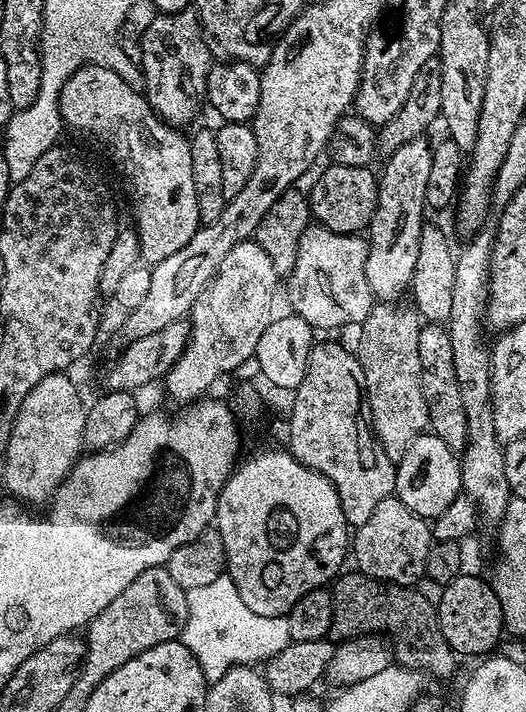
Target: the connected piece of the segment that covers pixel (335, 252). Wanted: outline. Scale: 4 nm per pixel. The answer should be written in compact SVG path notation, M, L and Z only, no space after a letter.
M315 222L309 223L307 230L298 238L298 258L294 262L294 270L286 280L286 291L292 311L301 316L308 327L313 330L319 328L344 328L347 324L359 326L370 314L374 297L370 290L370 282L366 280L366 260L368 258L368 241L363 235L351 232L335 232L324 228Z

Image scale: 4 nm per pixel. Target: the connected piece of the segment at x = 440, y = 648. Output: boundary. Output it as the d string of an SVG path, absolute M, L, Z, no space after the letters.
M359 570L351 571L345 571L330 588L334 606L331 639L343 642L361 634L386 634L397 665L433 672L436 676L450 675L456 668L458 656L442 634L436 604L416 592L420 590L415 587L387 584Z

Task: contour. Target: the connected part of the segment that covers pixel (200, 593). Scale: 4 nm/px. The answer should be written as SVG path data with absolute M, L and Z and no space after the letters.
M226 574L210 582L210 586L201 586L199 590L187 593L188 617L182 643L190 650L190 654L194 654L205 681L222 678L222 674L231 668L259 665L274 654L286 650L286 646L293 641L287 616L254 614L254 610L242 602L238 586L234 586Z

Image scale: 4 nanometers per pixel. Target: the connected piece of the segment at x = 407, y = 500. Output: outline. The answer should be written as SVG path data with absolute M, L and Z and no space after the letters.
M425 434L414 438L410 445L410 450L402 456L396 464L396 491L395 495L414 514L418 514L429 522L440 516L452 502L454 498L462 495L460 486L460 465L461 457L442 438L431 434Z

